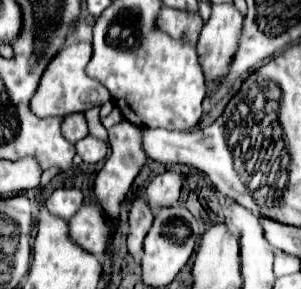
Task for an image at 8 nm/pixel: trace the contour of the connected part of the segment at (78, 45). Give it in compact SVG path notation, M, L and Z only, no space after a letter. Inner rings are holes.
M79 17L76 30L55 56L55 60L47 66L45 76L41 78L39 88L31 98L31 108L37 116L67 116L73 112L85 112L95 104L105 104L111 100L109 90L103 84L97 84L97 80L87 76L85 72L85 66L93 56L92 37L93 26L86 24L83 17Z

